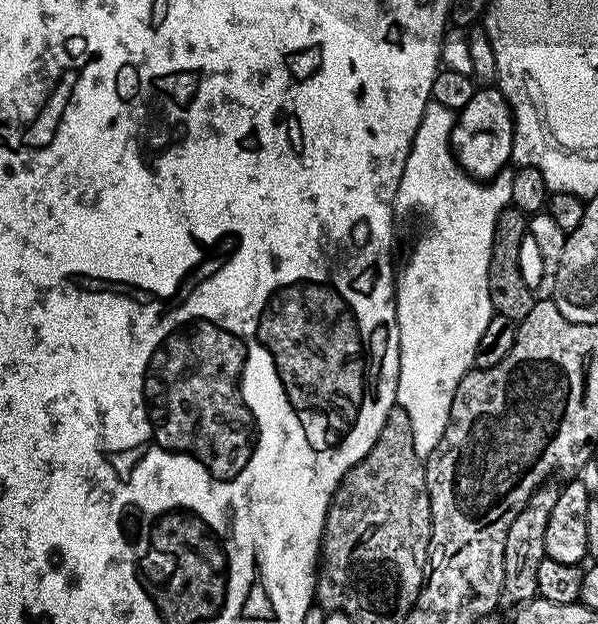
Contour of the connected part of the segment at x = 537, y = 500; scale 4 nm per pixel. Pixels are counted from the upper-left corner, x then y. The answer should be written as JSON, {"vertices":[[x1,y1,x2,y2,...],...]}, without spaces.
{"vertices":[[548,480,538,486,529,496,525,508,517,512,517,520,509,524,509,532,505,532,505,560,503,561,503,583,501,584,500,603,507,608,520,606,539,593,537,588,537,568,541,560,547,557,545,552,545,528,549,528,549,512,557,505,560,483]]}

